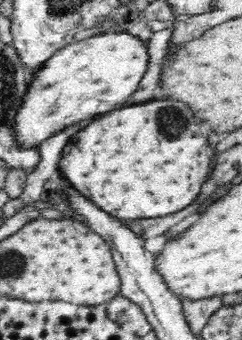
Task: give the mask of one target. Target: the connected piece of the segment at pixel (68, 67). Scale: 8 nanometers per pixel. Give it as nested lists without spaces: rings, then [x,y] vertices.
[[[108,31],[86,38],[86,40],[74,40],[56,52],[55,56],[47,61],[45,68],[42,68],[42,71],[31,80],[25,104],[16,119],[18,141],[22,145],[36,145],[38,147],[42,140],[56,134],[70,124],[112,110],[118,102],[124,102],[132,92],[138,90],[140,80],[144,78],[144,74],[148,70],[148,64],[150,64],[148,42],[135,34]]]

